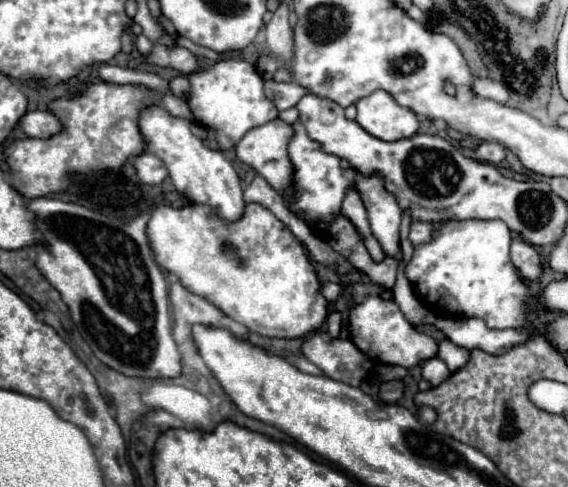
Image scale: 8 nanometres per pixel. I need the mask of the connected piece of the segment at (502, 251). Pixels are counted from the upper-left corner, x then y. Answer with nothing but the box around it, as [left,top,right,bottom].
[407,220,531,330]

